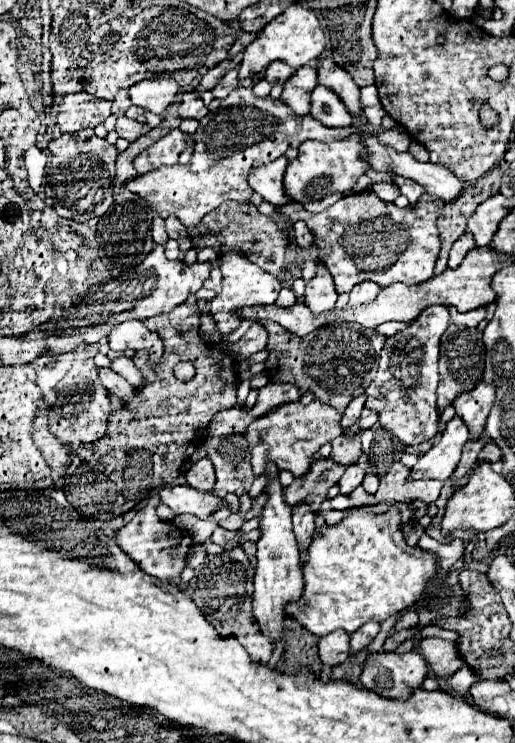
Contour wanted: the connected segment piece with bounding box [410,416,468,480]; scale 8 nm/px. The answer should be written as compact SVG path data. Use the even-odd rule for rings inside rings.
M454 416L446 424L442 440L434 444L430 452L418 458L418 464L412 468L410 478L436 478L436 480L450 478L460 460L460 452L466 440L468 428L460 416Z

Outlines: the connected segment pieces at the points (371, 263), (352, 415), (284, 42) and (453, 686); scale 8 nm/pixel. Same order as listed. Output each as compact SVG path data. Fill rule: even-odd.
M364 190L340 198L334 206L320 214L310 214L300 204L286 204L280 212L286 226L304 220L312 230L316 244L322 250L320 260L324 258L324 264L334 278L336 292L340 294L350 292L352 286L362 280L374 280L382 288L394 282L420 284L428 280L434 274L434 264L442 246L440 232L436 228L440 208L442 206L434 206L432 202L424 200L416 206L392 208L392 204L376 200L372 190Z
M360 394L360 396L356 396L356 398L348 404L348 408L344 410L344 414L342 414L342 426L344 426L344 432L346 432L346 434L360 434L360 432L362 432L362 428L354 426L354 422L356 422L356 418L358 418L360 412L362 412L364 402L366 402L366 396Z
M300 2L290 4L280 16L276 16L272 22L268 22L266 28L258 34L258 38L244 50L244 58L238 66L240 80L250 78L250 74L258 74L272 60L286 60L292 68L306 66L314 60L318 60L318 56L324 52L324 44L326 44L326 36L320 28L316 14Z
M462 666L462 668L458 668L454 674L446 676L444 680L446 680L446 686L448 686L452 692L456 692L456 694L460 694L460 696L466 696L468 690L470 690L470 686L472 686L472 682L474 682L474 674L470 672L470 668Z

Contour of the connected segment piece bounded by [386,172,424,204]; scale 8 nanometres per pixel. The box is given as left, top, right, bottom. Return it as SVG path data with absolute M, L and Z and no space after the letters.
M386 172L390 178L392 178L392 182L400 188L400 192L410 200L410 204L416 204L418 202L418 198L424 194L424 188L420 186L420 184L416 184L414 180L410 180L410 178L404 178L404 176L398 176L398 174L392 174L392 172Z

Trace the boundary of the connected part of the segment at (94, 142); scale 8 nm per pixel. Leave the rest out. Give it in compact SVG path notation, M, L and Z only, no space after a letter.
M92 128L80 130L76 134L62 134L52 138L48 144L48 164L46 164L46 196L54 200L54 210L62 218L72 218L78 222L88 222L94 216L102 216L114 202L114 172L116 172L116 146L108 144L106 138L98 138Z

